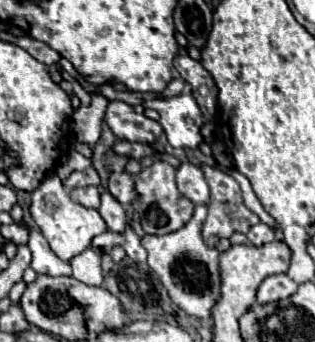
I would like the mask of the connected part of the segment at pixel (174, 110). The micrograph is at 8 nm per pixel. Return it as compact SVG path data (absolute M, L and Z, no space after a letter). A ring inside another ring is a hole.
M182 93L170 99L154 98L142 103L142 106L153 108L160 113L160 125L172 147L196 149L202 143L200 127L202 113L190 93Z

